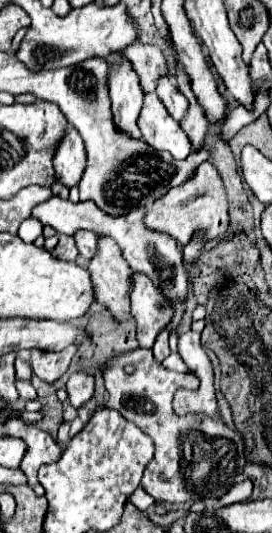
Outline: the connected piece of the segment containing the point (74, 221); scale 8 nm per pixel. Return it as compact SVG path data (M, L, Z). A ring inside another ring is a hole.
M52 195L48 201L40 203L34 207L34 215L42 225L50 225L54 227L58 233L64 235L74 235L76 231L88 229L94 231L96 235L104 235L104 237L112 237L124 251L126 261L130 263L132 269L136 269L138 273L148 275L154 285L158 285L166 297L170 297L174 301L174 319L172 323L158 335L152 351L154 351L154 359L158 363L162 363L168 355L170 355L170 347L168 347L168 335L170 329L178 327L182 315L184 315L184 299L186 299L186 291L188 291L188 273L182 261L182 253L178 249L178 243L174 241L174 237L166 235L166 233L154 233L152 229L146 229L144 225L144 209L136 209L124 217L110 217L106 213L102 213L92 201L80 201L80 203L72 203L72 201L64 201L56 195Z

